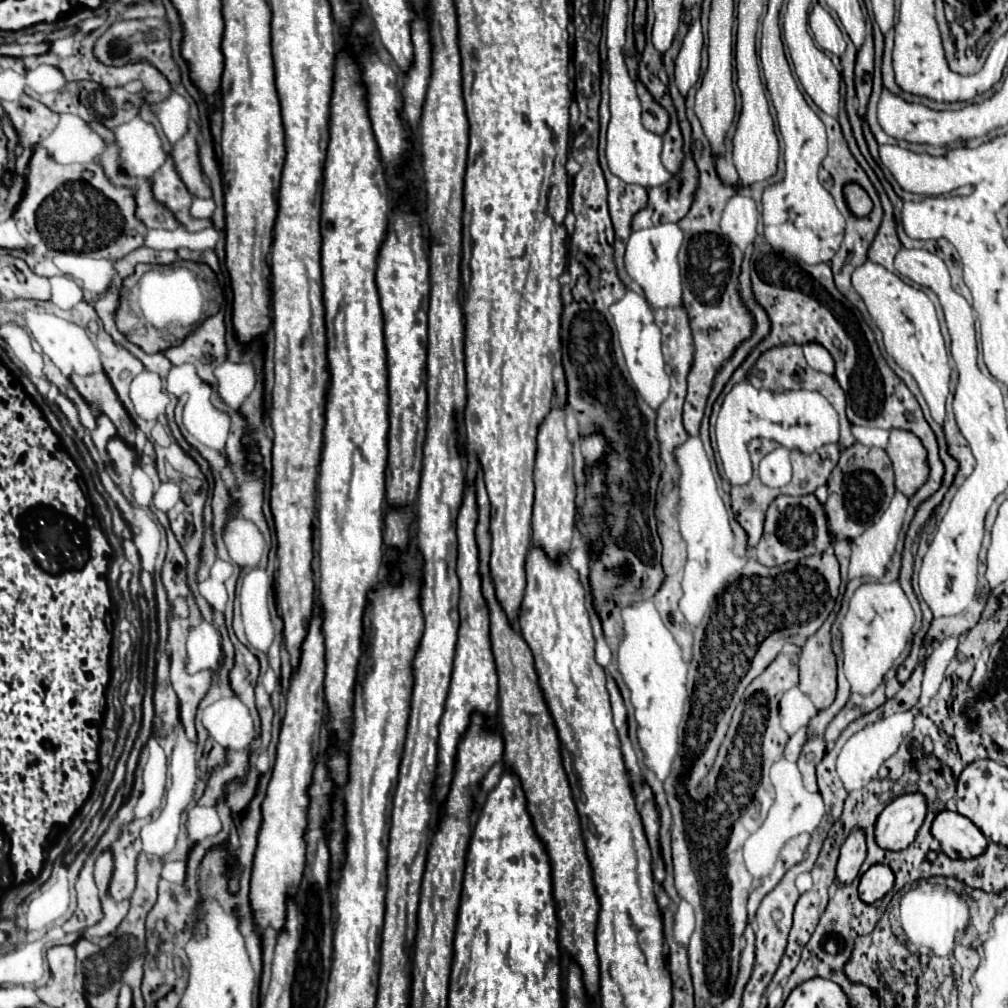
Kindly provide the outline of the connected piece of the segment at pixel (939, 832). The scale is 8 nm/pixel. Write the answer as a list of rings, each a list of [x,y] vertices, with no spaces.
[[[942,811],[932,823],[932,835],[950,859],[972,859],[986,853],[988,839],[960,813]]]

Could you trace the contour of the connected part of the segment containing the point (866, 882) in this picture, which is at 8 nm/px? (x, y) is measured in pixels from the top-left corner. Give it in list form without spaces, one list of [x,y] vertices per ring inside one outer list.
[[[872,865],[860,879],[860,899],[864,903],[876,903],[894,885],[894,873],[888,865]]]

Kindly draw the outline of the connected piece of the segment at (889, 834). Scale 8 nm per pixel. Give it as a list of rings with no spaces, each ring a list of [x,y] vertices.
[[[906,793],[894,799],[876,821],[876,843],[890,851],[908,847],[924,823],[926,811],[928,801],[922,793]]]

